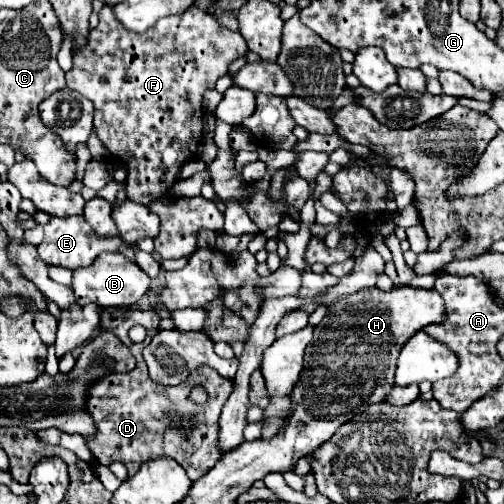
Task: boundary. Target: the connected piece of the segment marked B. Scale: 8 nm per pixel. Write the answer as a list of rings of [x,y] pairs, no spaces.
[[[101,253],[93,265],[73,271],[71,289],[79,305],[95,303],[99,307],[129,307],[135,305],[151,289],[151,277],[121,253]]]

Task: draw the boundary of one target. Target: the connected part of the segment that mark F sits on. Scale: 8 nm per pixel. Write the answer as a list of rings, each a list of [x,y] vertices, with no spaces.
[[[105,5],[101,11],[99,11],[99,25],[95,29],[91,29],[91,35],[89,35],[89,43],[73,53],[73,69],[69,73],[65,73],[67,77],[67,87],[81,93],[83,97],[91,99],[93,105],[95,105],[95,129],[97,129],[97,135],[101,139],[101,143],[105,145],[105,149],[109,151],[109,155],[123,163],[125,165],[125,171],[127,171],[127,199],[131,201],[137,201],[141,205],[151,205],[153,201],[177,201],[175,195],[169,193],[169,187],[175,185],[179,179],[181,179],[181,167],[183,163],[195,159],[197,155],[197,145],[201,143],[203,139],[203,93],[207,89],[215,89],[215,81],[223,75],[227,75],[227,67],[243,57],[247,53],[247,45],[245,45],[245,39],[241,37],[241,33],[233,33],[233,31],[227,31],[227,29],[221,29],[215,15],[207,13],[207,11],[201,11],[197,7],[193,9],[187,9],[181,17],[165,17],[161,21],[157,21],[157,25],[153,25],[153,29],[147,29],[145,33],[129,33],[129,29],[125,29],[115,17],[113,17],[113,9],[109,5]]]

